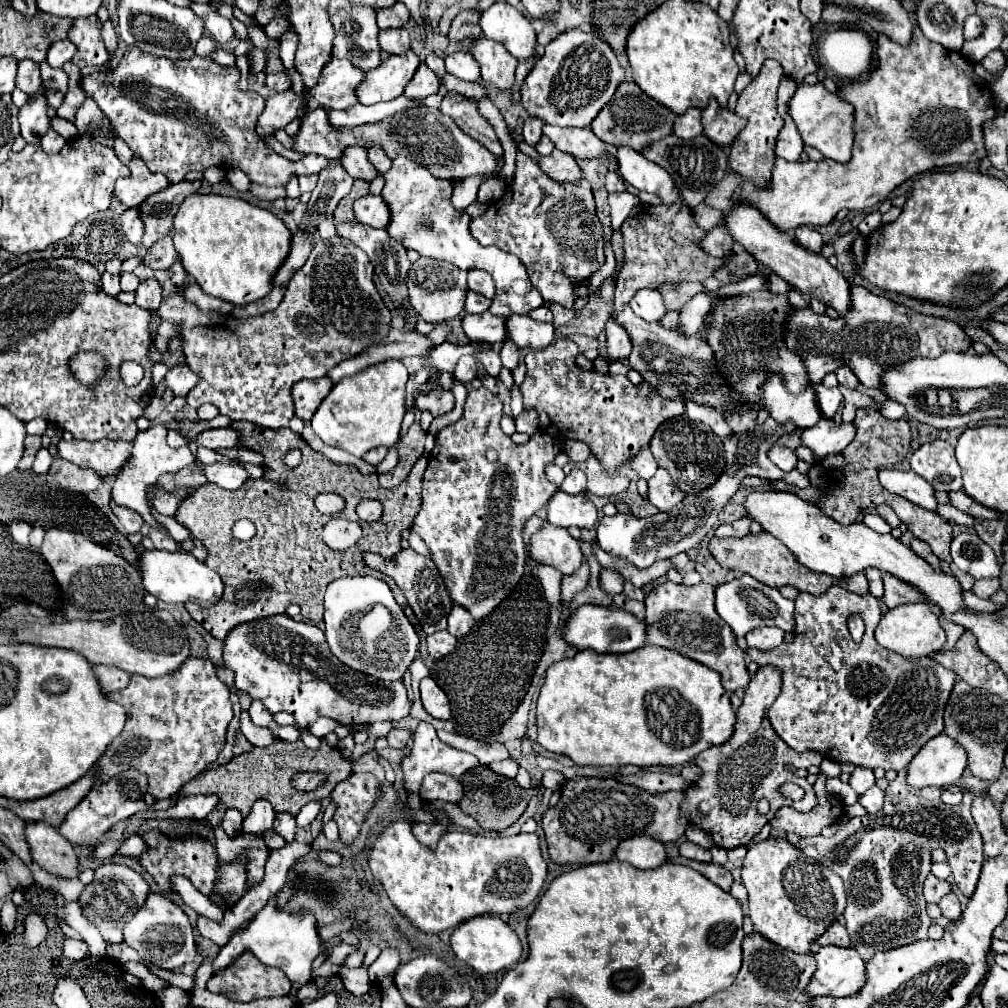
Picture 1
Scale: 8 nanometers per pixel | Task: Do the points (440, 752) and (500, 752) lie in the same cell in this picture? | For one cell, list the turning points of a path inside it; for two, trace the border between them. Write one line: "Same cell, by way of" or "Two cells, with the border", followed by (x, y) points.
Two cells, with the border (437, 732), (441, 741), (451, 745), (451, 747), (461, 749), (461, 751), (472, 753), (479, 759), (482, 766)

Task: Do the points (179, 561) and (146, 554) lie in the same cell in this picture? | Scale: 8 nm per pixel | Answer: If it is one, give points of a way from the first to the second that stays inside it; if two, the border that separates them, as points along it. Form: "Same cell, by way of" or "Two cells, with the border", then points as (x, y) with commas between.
Same cell, by way of (162, 562)

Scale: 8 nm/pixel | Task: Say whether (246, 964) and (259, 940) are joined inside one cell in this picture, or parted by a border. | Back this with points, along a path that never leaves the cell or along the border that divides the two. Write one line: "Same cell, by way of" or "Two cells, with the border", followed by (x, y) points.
Two cells, with the border (220, 972), (224, 971), (224, 968), (230, 967), (234, 960), (239, 959), (245, 953), (252, 953), (263, 965), (276, 968)

